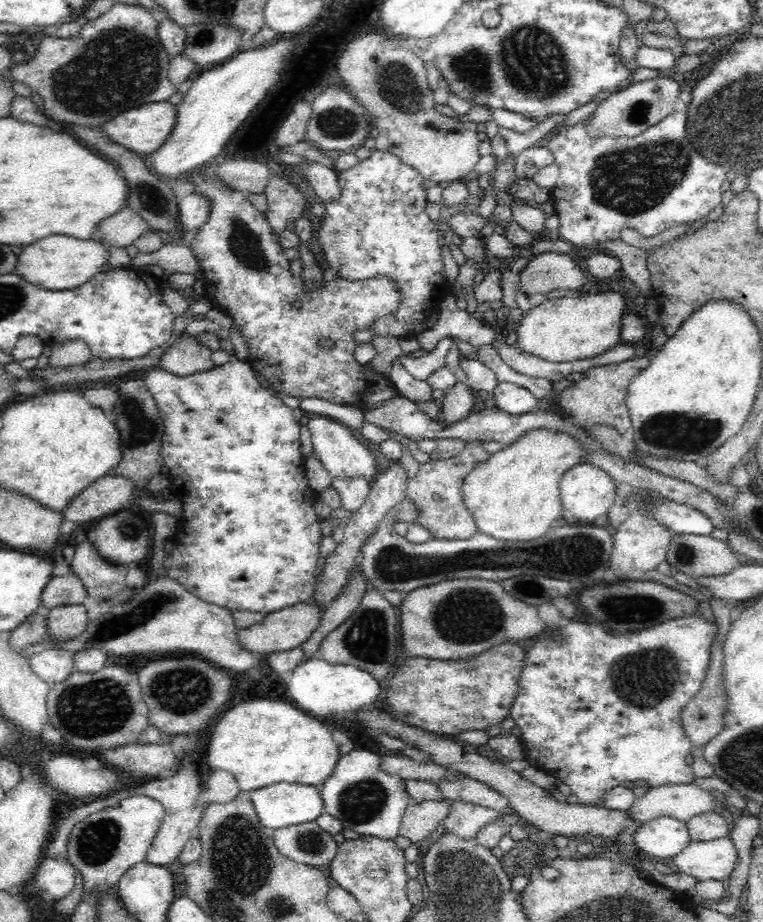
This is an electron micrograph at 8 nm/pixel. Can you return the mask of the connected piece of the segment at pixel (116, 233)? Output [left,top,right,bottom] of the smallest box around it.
[91,205,150,247]

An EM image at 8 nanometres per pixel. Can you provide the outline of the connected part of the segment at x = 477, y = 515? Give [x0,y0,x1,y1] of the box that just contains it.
[461,428,586,542]

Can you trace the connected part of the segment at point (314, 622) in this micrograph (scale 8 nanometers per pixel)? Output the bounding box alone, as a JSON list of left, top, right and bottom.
[238,602,324,655]

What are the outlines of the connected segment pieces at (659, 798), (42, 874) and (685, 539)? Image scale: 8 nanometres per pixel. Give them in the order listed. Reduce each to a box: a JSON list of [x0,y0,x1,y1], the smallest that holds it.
[[628,782,720,826],[35,857,76,900],[666,533,741,579]]

